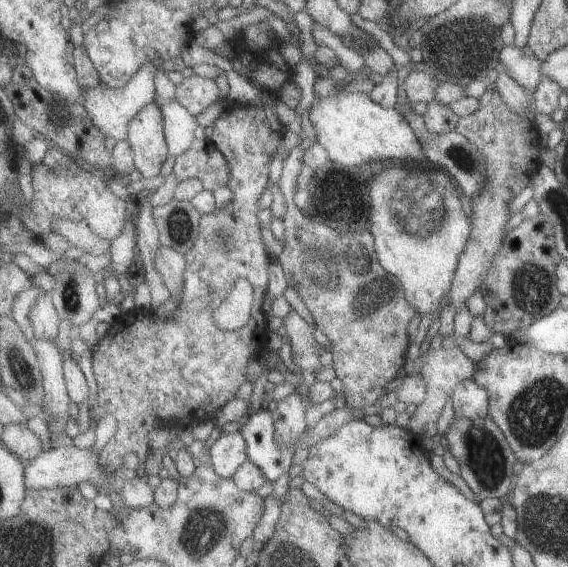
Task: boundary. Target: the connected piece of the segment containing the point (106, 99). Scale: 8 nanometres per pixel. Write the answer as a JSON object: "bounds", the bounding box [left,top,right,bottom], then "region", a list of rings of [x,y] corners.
{"bounds":[83,63,159,141],"region":[[[145,63],[123,88],[114,89],[105,86],[105,84],[99,84],[85,90],[83,105],[90,114],[93,124],[105,136],[111,136],[117,141],[126,140],[131,120],[142,108],[156,99],[155,77],[158,70],[159,67],[153,66],[152,63]]]}

